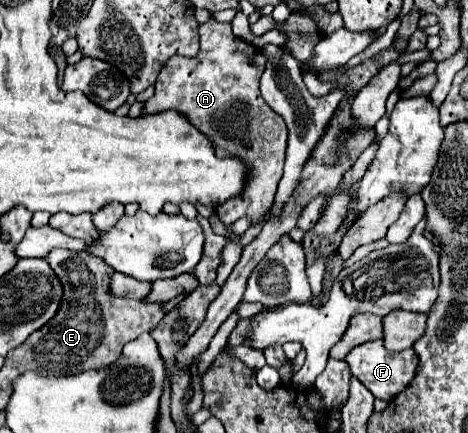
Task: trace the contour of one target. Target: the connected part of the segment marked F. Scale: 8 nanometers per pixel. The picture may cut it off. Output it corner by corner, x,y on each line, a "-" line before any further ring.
380,340
364,342
356,348
352,348
344,360
346,360
352,376
356,376
374,394
374,398
380,398
386,402
390,402
394,396
398,396
412,382
412,378
416,374
416,366
418,366
416,352
412,348
402,350
402,352
388,352
388,350
384,350

